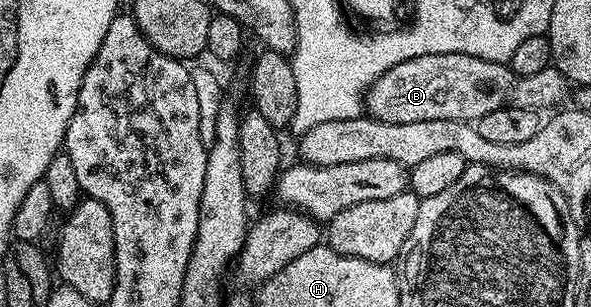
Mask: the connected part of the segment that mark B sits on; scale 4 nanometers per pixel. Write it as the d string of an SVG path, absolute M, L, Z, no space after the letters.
M429 53L388 67L366 91L364 109L384 123L424 123L424 119L456 119L477 123L488 111L510 101L516 78L509 64L463 53Z

